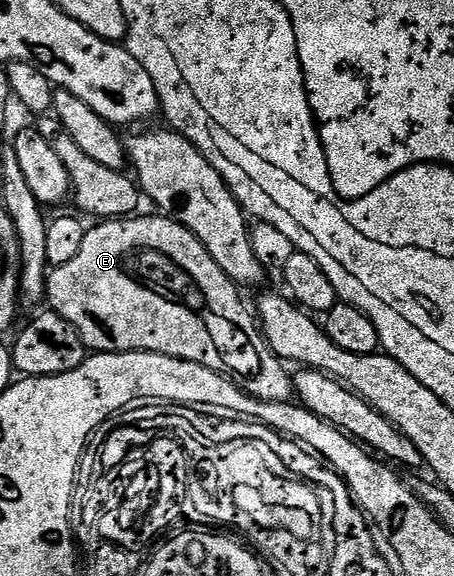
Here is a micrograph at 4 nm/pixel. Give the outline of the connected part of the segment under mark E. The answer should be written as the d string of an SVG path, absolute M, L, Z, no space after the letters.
M131 215L125 219L106 219L93 229L87 228L84 235L84 243L80 243L80 252L76 254L76 259L68 263L51 268L46 278L46 301L49 308L55 313L59 313L76 331L82 336L82 341L87 350L100 353L159 353L175 357L181 361L191 361L197 365L203 365L212 370L213 373L220 373L228 381L233 381L239 389L245 389L251 397L258 401L277 401L286 403L295 396L294 379L291 370L284 364L281 357L277 357L266 344L266 338L259 326L256 324L256 317L253 312L246 310L246 305L242 302L239 286L231 281L224 271L208 255L208 251L200 243L200 239L194 232L181 225L169 215L157 215L158 217L142 217L143 215Z

